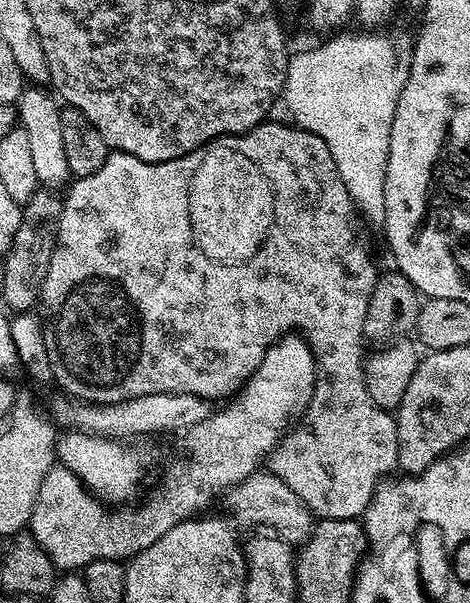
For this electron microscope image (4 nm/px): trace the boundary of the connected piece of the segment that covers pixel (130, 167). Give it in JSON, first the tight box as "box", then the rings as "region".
{"box":[41,121,399,519],"region":[[[264,121],[244,135],[222,135],[220,139],[198,147],[193,153],[164,163],[146,163],[123,151],[111,151],[105,165],[101,165],[97,173],[75,179],[66,188],[68,191],[62,200],[63,211],[59,219],[56,247],[41,292],[42,305],[44,303],[55,310],[51,327],[49,323],[53,379],[55,383],[59,382],[58,390],[64,396],[90,404],[125,402],[129,398],[149,394],[153,389],[156,392],[195,394],[210,401],[226,400],[246,384],[248,377],[261,365],[267,350],[278,339],[301,333],[311,346],[317,368],[315,395],[305,416],[306,422],[311,422],[311,427],[295,425],[288,430],[269,456],[269,470],[281,477],[281,481],[285,481],[285,485],[289,485],[289,489],[301,497],[301,501],[305,501],[312,516],[319,519],[359,519],[380,483],[394,472],[391,470],[399,467],[394,414],[379,407],[377,401],[369,397],[367,388],[363,326],[367,302],[377,278],[375,259],[366,241],[355,236],[355,223],[351,218],[357,215],[357,208],[349,197],[349,189],[345,189],[345,181],[341,181],[341,173],[337,173],[337,161],[333,161],[329,145],[325,145],[321,137],[303,131],[290,122],[271,122]]]}

